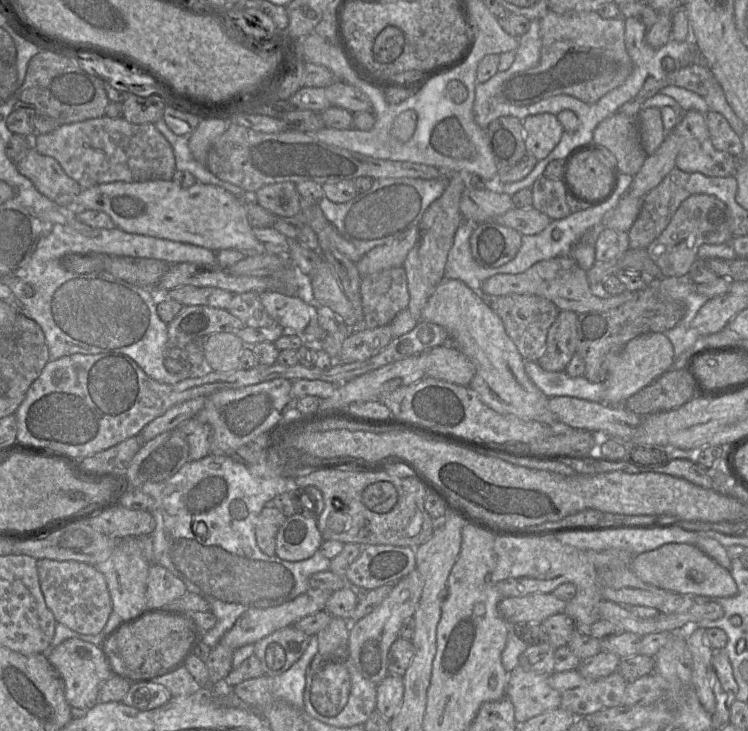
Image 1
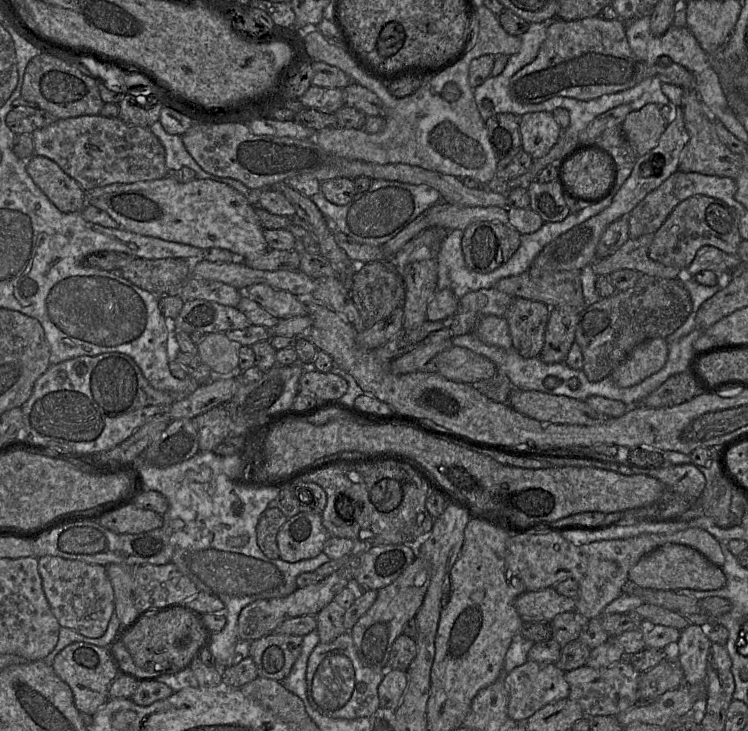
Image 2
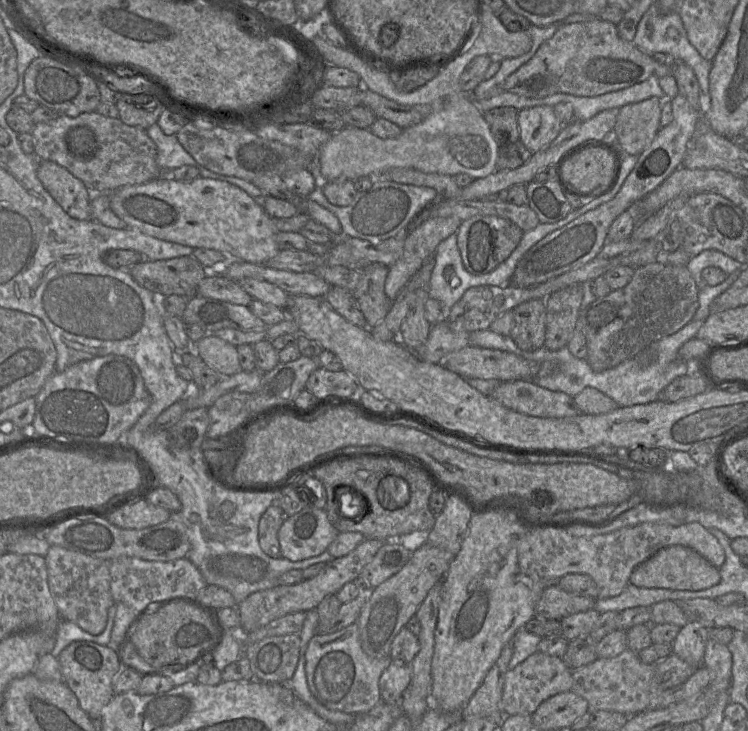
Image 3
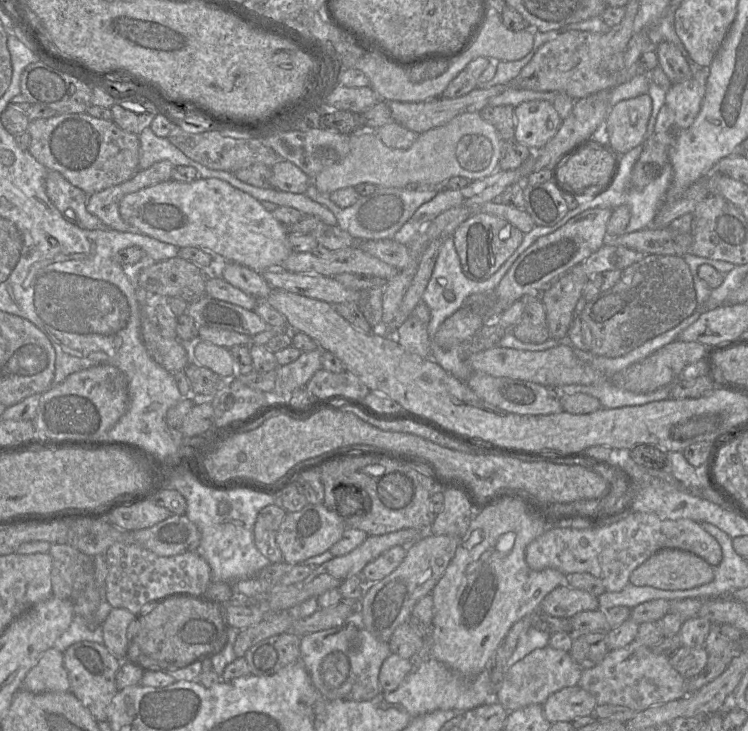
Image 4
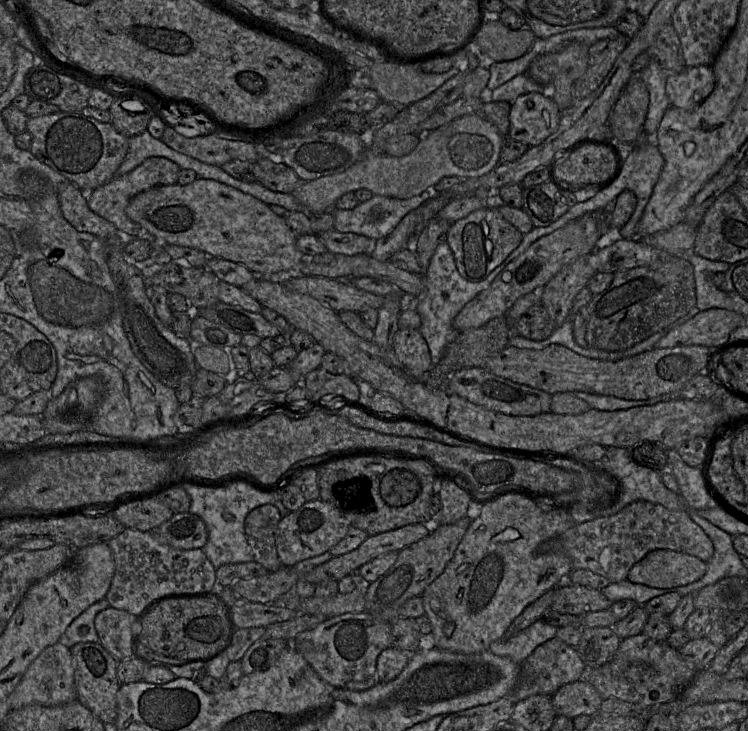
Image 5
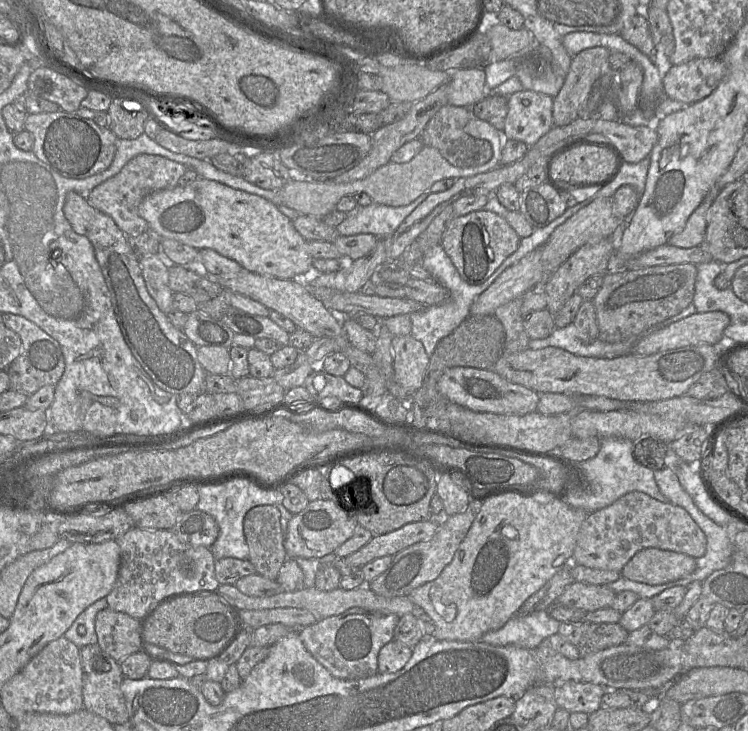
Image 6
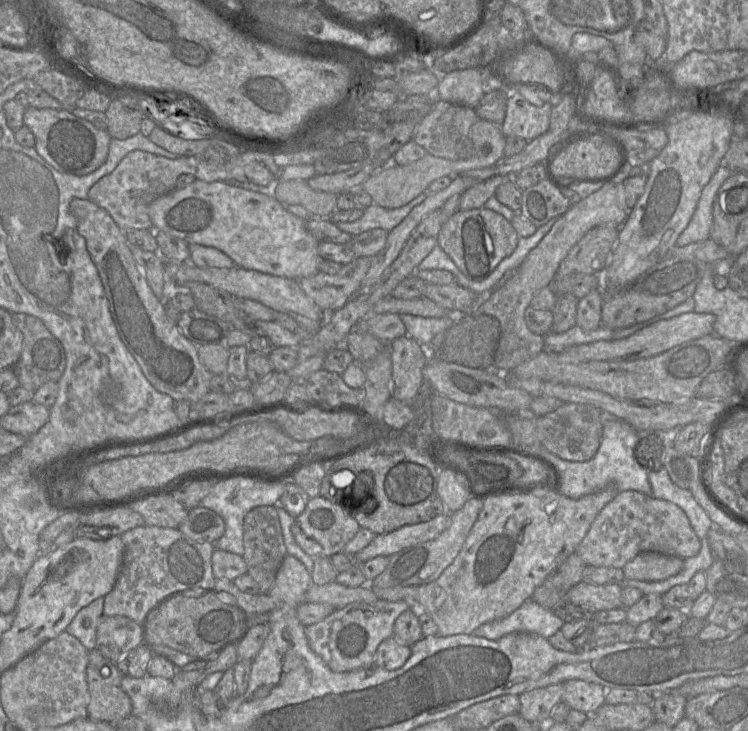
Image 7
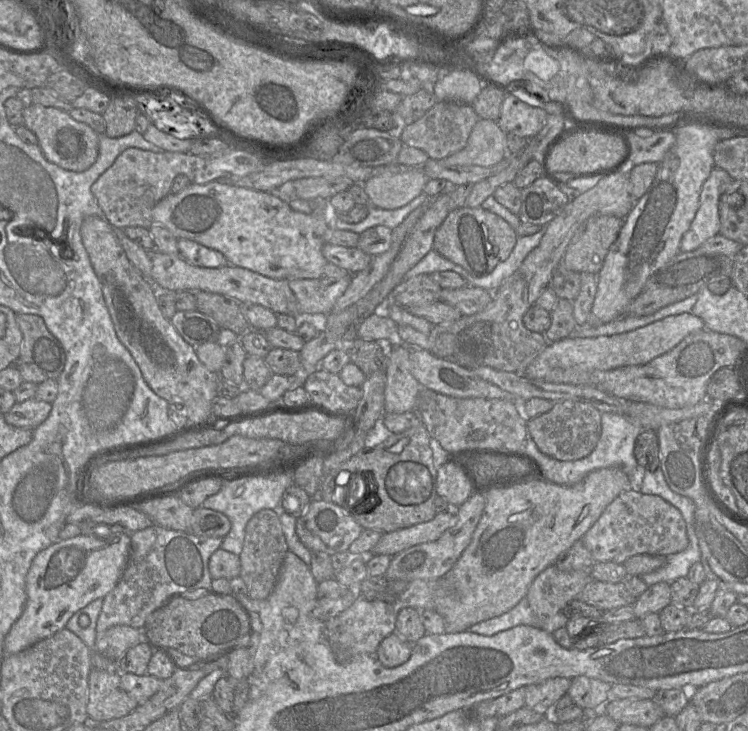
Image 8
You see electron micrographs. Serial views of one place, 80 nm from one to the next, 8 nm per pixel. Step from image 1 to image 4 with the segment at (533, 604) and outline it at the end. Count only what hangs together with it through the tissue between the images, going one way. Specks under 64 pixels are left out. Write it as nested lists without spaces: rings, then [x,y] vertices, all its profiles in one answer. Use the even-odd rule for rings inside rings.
[[[565,583],[553,589],[539,607],[542,613],[568,619],[579,612],[598,609],[597,597],[584,590],[569,587]]]

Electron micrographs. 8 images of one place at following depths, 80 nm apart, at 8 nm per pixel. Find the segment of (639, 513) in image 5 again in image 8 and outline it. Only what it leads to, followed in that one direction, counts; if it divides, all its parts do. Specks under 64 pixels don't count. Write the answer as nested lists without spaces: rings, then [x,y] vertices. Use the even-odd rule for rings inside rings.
[[[634,489],[621,492],[585,533],[582,541],[594,562],[616,564],[623,564],[638,554],[668,556],[685,550],[689,544],[681,512],[660,496]]]

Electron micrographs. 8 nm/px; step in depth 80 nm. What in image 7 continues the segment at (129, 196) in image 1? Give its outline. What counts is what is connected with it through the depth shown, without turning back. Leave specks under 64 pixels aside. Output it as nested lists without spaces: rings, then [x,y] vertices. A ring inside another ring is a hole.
[[[196,179],[194,182],[186,185],[182,189],[174,189],[168,194],[162,195],[152,201],[148,207],[148,214],[153,223],[154,230],[164,231],[174,237],[178,237],[188,244],[198,244],[207,247],[214,247],[227,256],[229,256],[235,263],[236,266],[247,269],[256,270],[261,273],[270,274],[277,277],[285,277],[288,279],[300,280],[303,278],[312,277],[319,272],[319,264],[321,260],[318,253],[319,242],[313,237],[313,235],[306,228],[306,220],[299,218],[298,216],[290,213],[285,206],[276,200],[271,195],[266,195],[259,192],[254,192],[251,190],[243,189],[240,187],[233,186],[228,182],[224,181],[214,181],[205,182]]]

